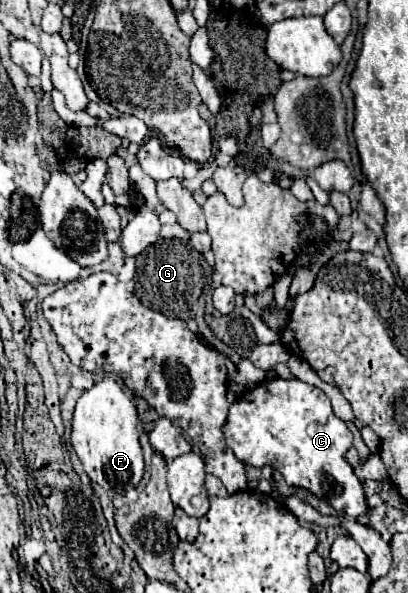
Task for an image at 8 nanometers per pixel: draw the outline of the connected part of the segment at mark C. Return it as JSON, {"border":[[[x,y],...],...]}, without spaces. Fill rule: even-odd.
{"border":[[[297,378],[259,382],[229,408],[225,442],[241,462],[257,468],[271,464],[283,474],[287,484],[301,486],[325,502],[329,500],[337,512],[353,520],[369,514],[363,484],[343,458],[353,446],[353,434],[333,414],[323,390]]]}

